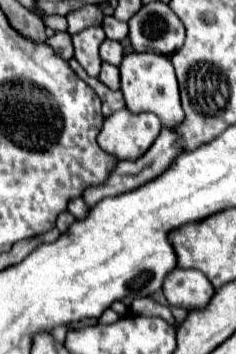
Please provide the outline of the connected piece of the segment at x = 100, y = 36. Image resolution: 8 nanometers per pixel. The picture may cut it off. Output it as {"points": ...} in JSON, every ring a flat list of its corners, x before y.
{"points":[[85,28,83,32,73,36,75,46,75,60,85,68,89,76,99,76,101,58,99,58,99,46,105,40,105,34,101,28]]}

